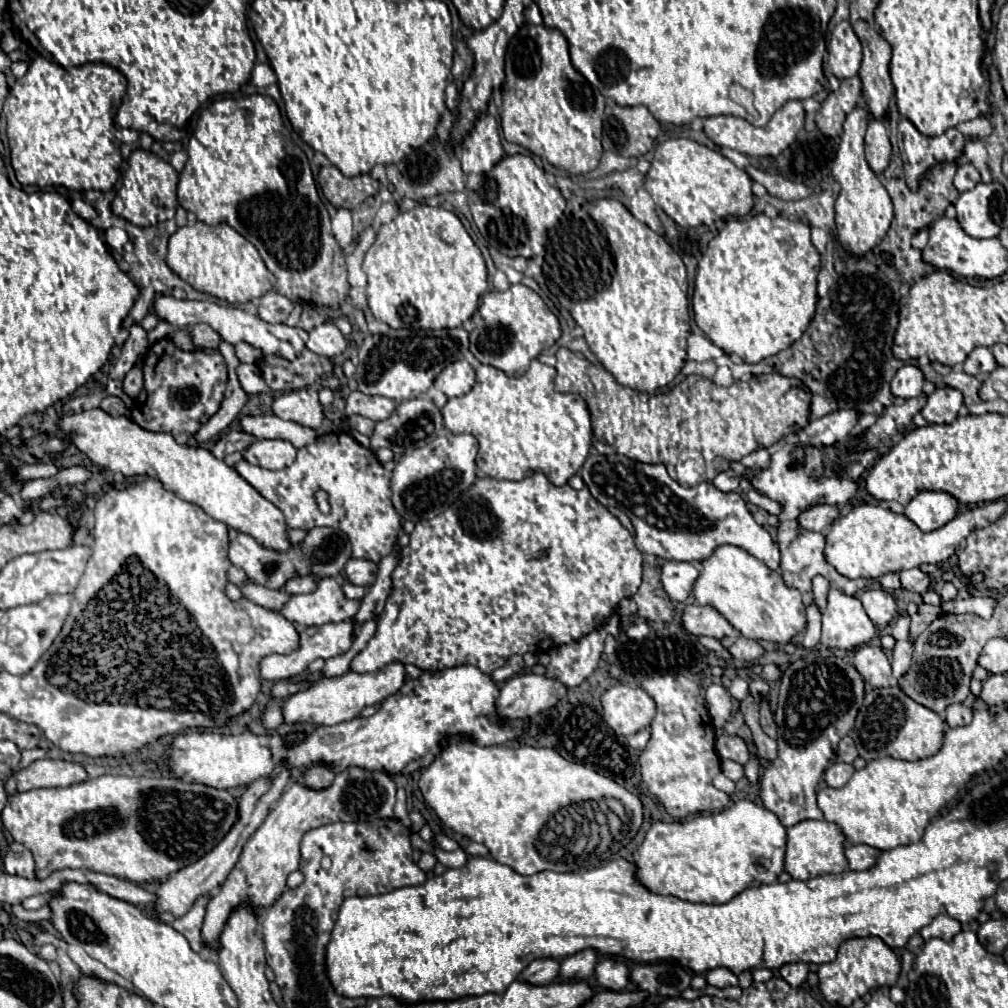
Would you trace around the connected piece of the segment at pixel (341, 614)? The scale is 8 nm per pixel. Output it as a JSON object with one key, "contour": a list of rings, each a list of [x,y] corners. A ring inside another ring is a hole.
{"contour":[[[323,578],[323,580],[319,580],[319,586],[311,594],[289,594],[287,606],[283,606],[283,610],[279,610],[279,614],[283,614],[287,620],[297,622],[301,626],[321,626],[321,624],[329,624],[329,622],[351,620],[357,610],[359,610],[359,602],[345,598],[339,582],[335,578]]]}

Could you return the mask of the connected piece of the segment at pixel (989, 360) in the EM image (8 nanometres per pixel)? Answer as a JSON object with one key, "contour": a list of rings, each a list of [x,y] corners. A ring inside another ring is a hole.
{"contour":[[[975,348],[969,356],[967,356],[967,360],[963,362],[963,370],[967,372],[967,374],[971,374],[971,376],[977,376],[977,374],[989,374],[989,372],[993,372],[997,368],[997,362],[995,362],[995,358],[993,358],[993,354],[991,354],[991,350],[989,348]]]}

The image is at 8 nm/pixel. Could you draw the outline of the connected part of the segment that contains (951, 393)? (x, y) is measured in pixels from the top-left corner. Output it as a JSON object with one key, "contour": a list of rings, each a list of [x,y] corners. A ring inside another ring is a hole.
{"contour":[[[939,386],[927,396],[927,406],[921,410],[921,414],[929,424],[951,424],[957,418],[961,406],[963,394],[957,388]]]}

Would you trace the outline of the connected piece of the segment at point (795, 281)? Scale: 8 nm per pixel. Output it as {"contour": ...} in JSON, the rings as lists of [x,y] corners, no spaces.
{"contour":[[[765,214],[751,216],[749,220],[729,220],[727,226],[709,242],[703,258],[697,266],[695,292],[693,292],[693,314],[695,324],[727,354],[737,354],[749,364],[761,362],[803,336],[807,330],[817,304],[817,274],[821,256],[811,244],[809,224],[789,220],[783,216],[769,218]]]}

